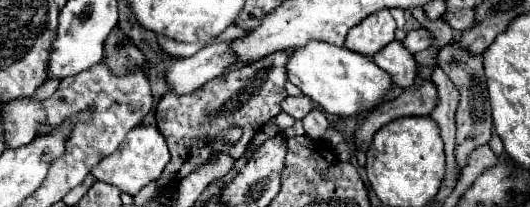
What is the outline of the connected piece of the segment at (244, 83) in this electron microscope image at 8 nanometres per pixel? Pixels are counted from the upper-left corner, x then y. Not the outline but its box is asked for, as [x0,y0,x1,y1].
[157,51,291,179]

